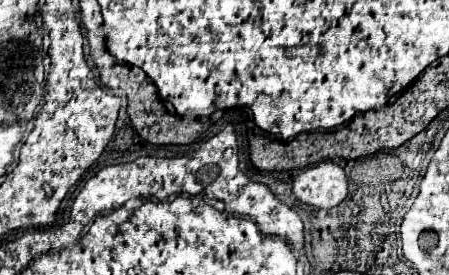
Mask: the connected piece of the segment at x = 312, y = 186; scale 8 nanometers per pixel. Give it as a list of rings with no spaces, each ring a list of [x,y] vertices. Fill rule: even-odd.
[[[324,160],[300,170],[292,182],[292,192],[314,208],[334,208],[348,196],[348,176],[342,166]]]

